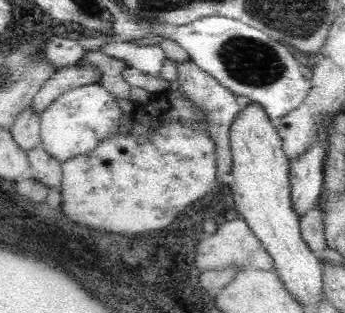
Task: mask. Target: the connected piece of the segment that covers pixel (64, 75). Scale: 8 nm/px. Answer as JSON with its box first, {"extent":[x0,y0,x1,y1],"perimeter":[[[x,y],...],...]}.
{"extent":[33,59,103,111],"perimeter":[[[84,59],[77,64],[62,66],[51,79],[38,91],[33,101],[36,108],[42,111],[53,99],[72,88],[100,84],[103,75],[98,68]]]}

